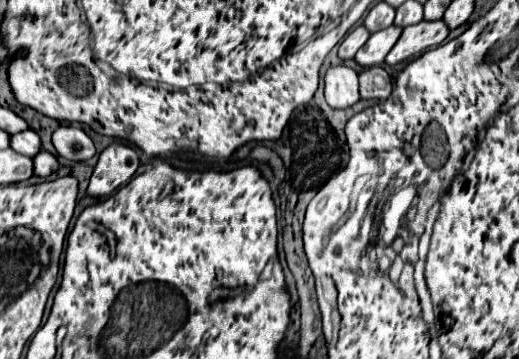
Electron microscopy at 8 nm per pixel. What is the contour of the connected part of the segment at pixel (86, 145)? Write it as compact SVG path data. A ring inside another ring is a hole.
M59 126L53 132L53 146L57 154L69 162L83 162L95 154L93 140L81 128L73 126Z

